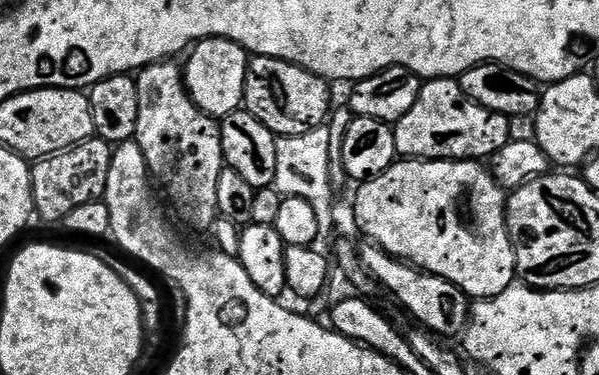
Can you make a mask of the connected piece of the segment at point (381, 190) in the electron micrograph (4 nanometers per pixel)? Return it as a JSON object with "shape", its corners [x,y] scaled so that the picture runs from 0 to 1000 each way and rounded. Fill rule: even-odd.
{"shape":[[[681,421],[664,424],[639,464],[633,464],[624,480],[608,483],[601,493],[596,525],[589,533],[589,576],[596,584],[596,597],[603,605],[603,619],[609,627],[611,643],[631,651],[634,661],[654,683],[664,683],[679,704],[689,704],[701,715],[705,725],[718,725],[733,741],[746,741],[766,773],[773,773],[776,787],[790,800],[811,800],[826,784],[840,784],[846,763],[853,763],[865,744],[863,691],[856,648],[850,632],[850,605],[843,579],[843,547],[846,541],[845,504],[826,477],[821,456],[801,427],[684,427]]]}

